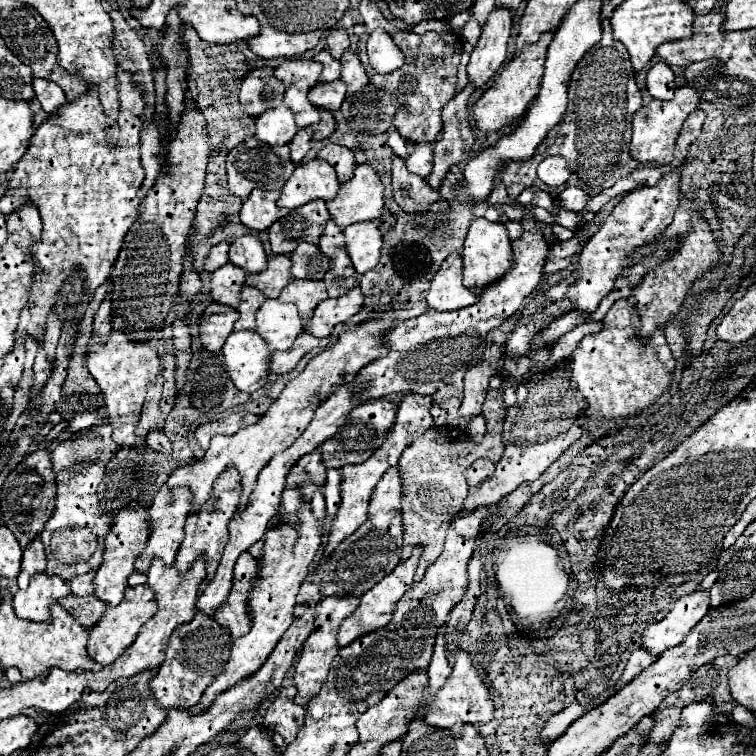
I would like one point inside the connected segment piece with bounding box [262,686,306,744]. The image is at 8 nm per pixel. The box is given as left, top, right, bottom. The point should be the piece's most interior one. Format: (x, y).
(283, 716)

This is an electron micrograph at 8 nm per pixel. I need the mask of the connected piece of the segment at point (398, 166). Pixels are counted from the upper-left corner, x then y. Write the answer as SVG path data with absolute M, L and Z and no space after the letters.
M392 154L392 190L394 200L406 212L424 212L440 198L440 194L432 190L424 178L410 174L404 160L396 154Z

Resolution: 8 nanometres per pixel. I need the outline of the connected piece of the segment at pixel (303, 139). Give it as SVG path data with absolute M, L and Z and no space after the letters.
M312 126L298 130L298 134L292 138L290 146L290 158L294 164L300 164L300 160L306 156L306 152L310 150L310 138L312 138Z

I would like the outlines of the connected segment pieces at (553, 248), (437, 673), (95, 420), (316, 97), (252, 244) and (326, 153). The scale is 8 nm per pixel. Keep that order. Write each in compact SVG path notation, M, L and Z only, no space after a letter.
M570 238L566 242L554 242L550 245L550 255L544 264L544 274L552 274L552 272L560 272L564 268L570 266L572 256L580 252L580 240L578 238Z
M440 628L440 634L438 634L438 640L436 640L436 650L434 650L434 656L432 656L432 662L428 666L428 678L430 678L430 688L432 692L436 688L442 688L444 686L444 680L450 672L450 666L448 666L448 660L446 660L446 650L444 650L444 628Z
M74 412L74 416L68 420L68 426L64 428L64 432L76 432L88 426L100 424L100 414L88 414L88 412Z
M334 80L334 82L320 82L314 88L310 88L308 92L308 100L316 106L316 108L324 108L328 112L334 112L340 108L340 104L344 102L344 82L342 80Z
M244 234L230 244L230 262L238 268L256 274L266 268L266 252L256 234Z
M326 144L320 152L318 152L320 160L326 160L330 166L334 166L338 180L340 182L348 182L354 174L354 152L350 152L348 148L340 146L340 144Z

